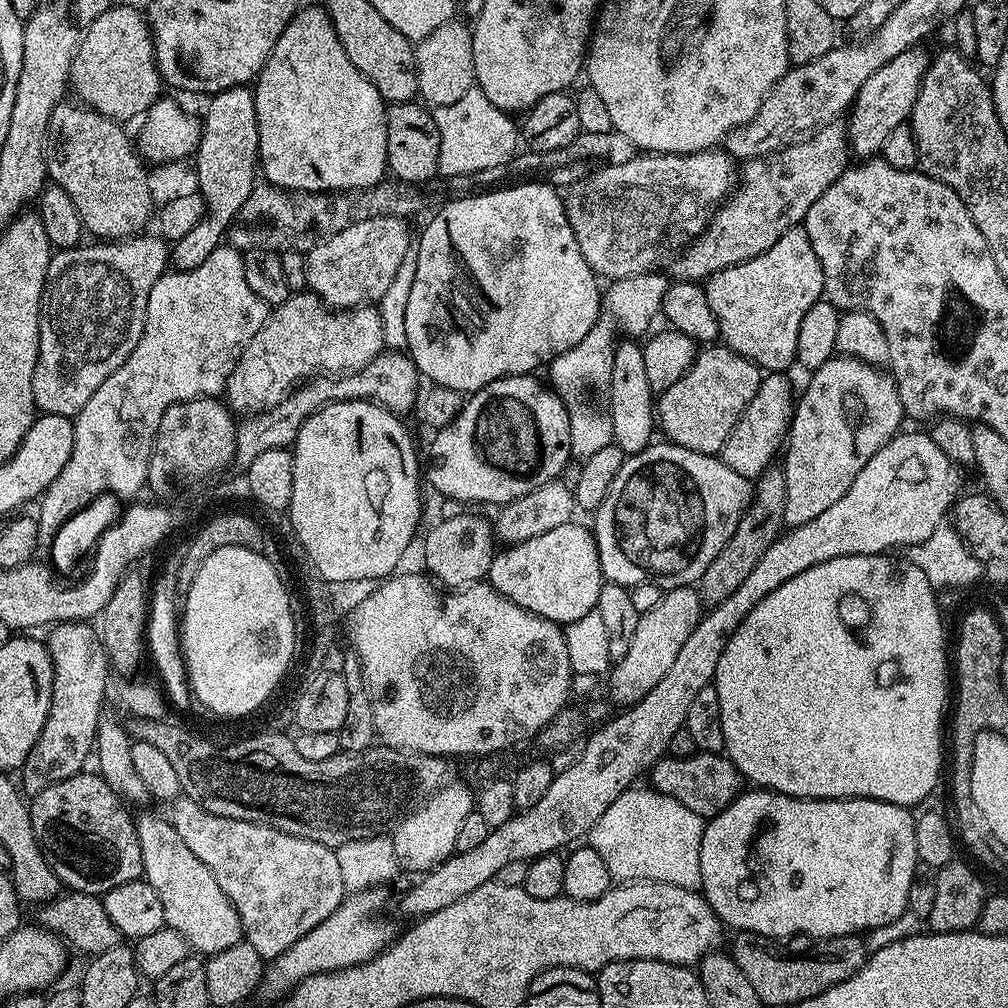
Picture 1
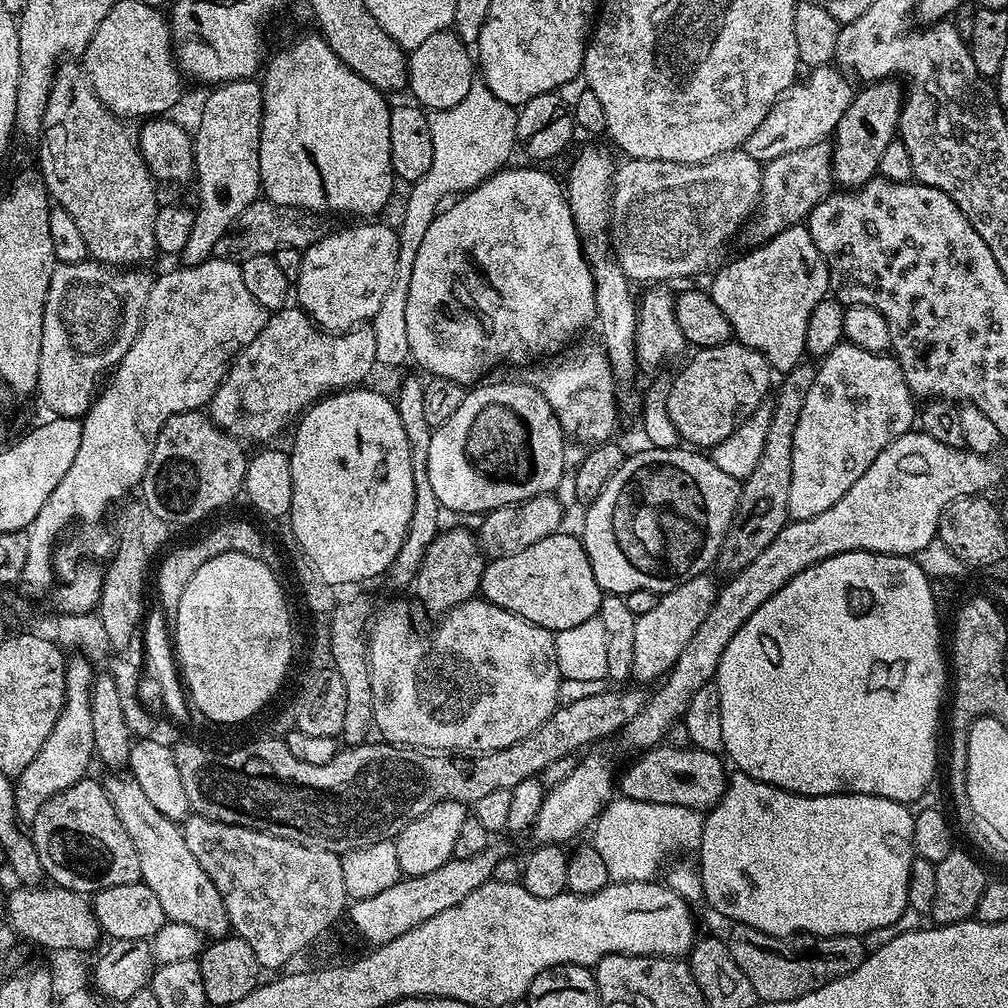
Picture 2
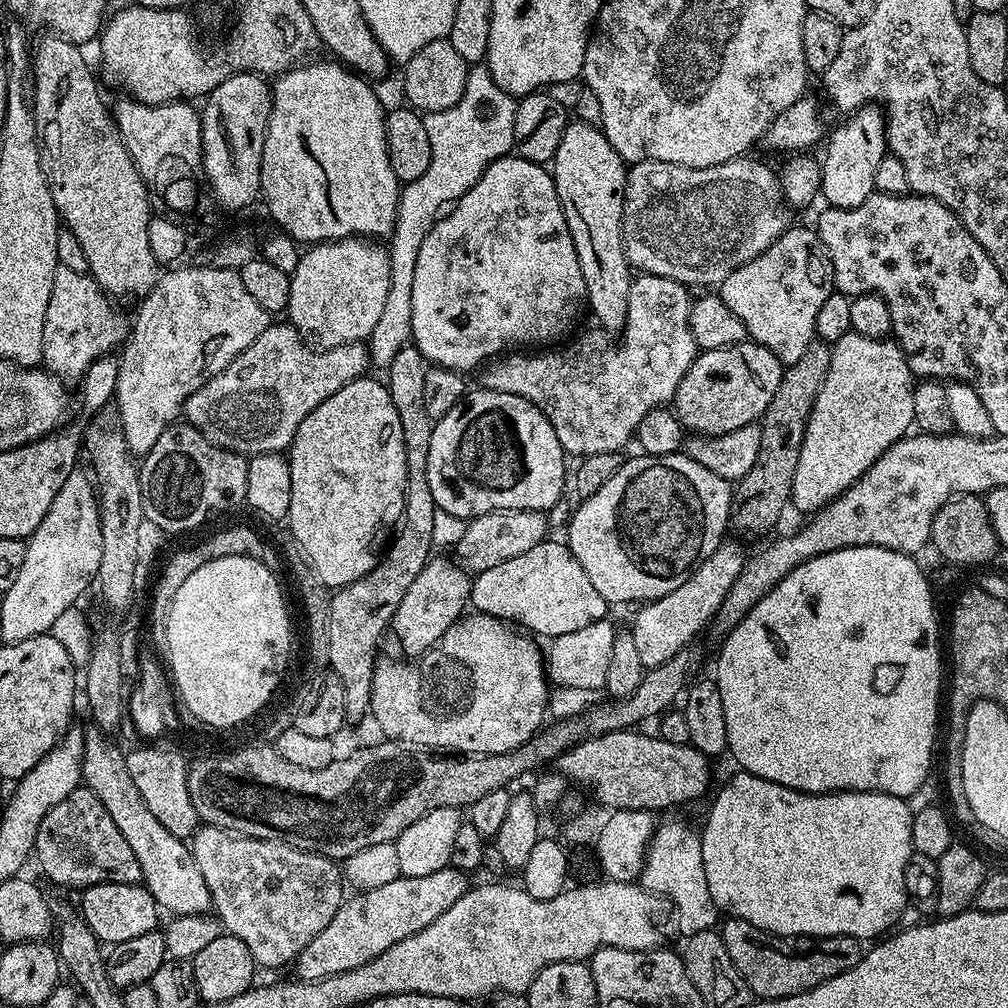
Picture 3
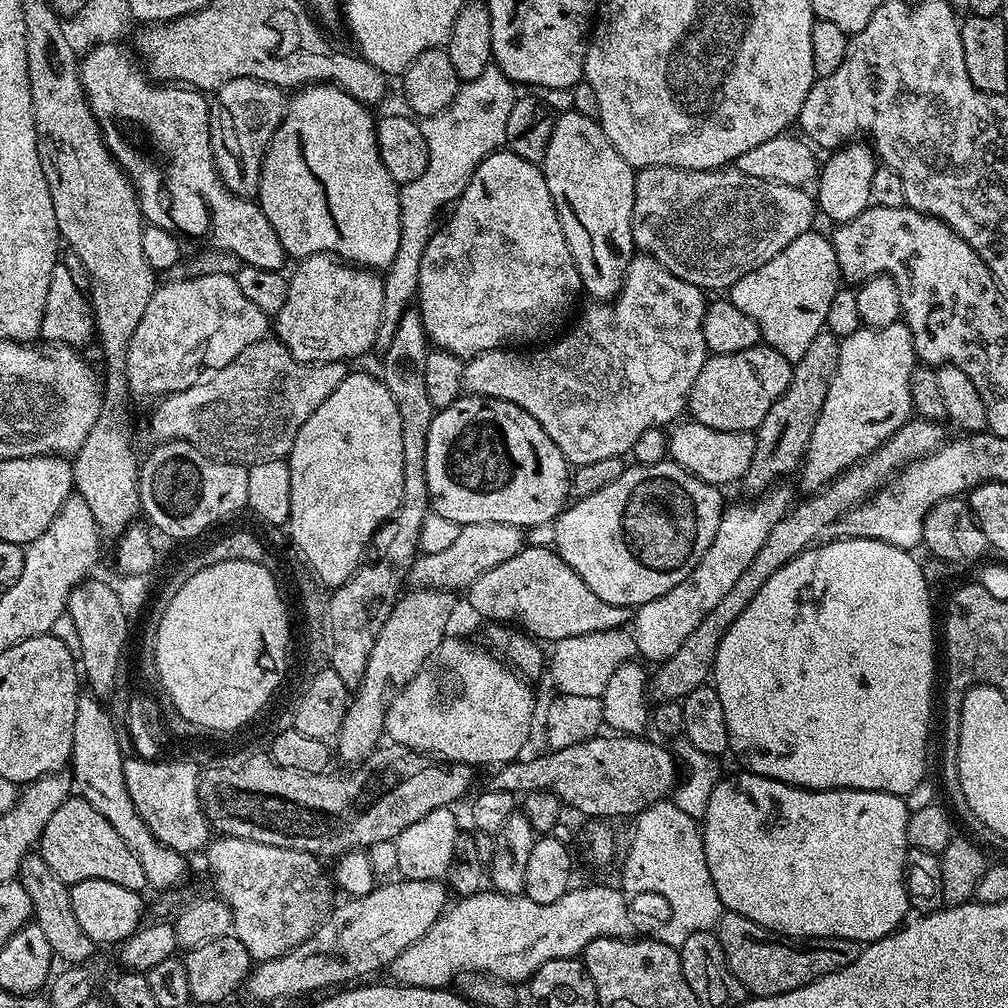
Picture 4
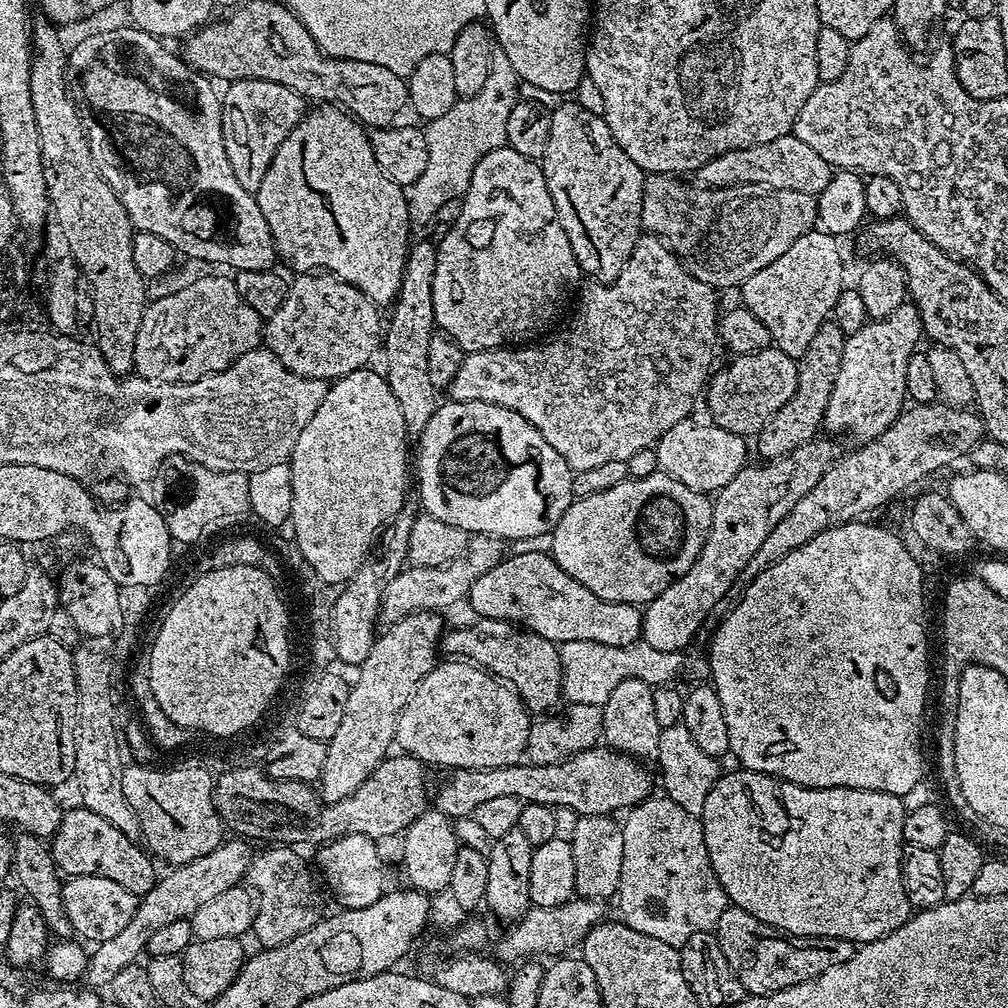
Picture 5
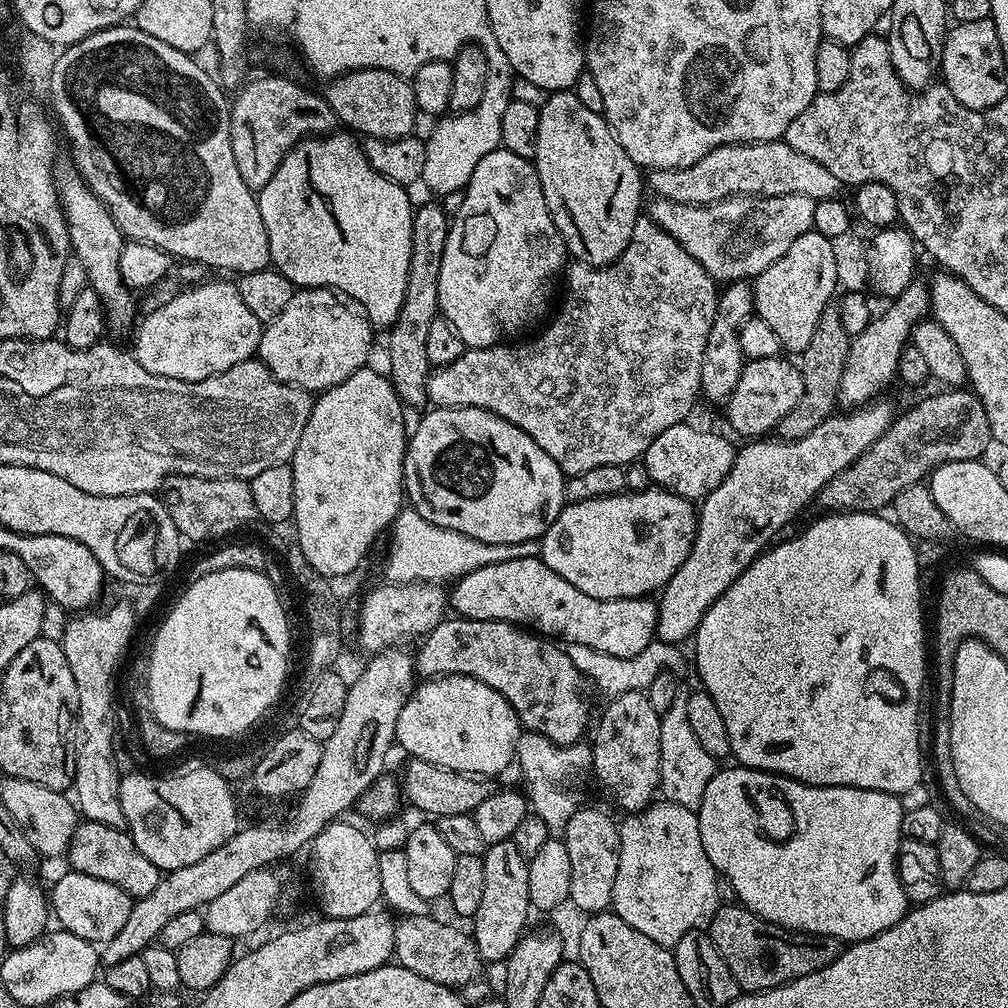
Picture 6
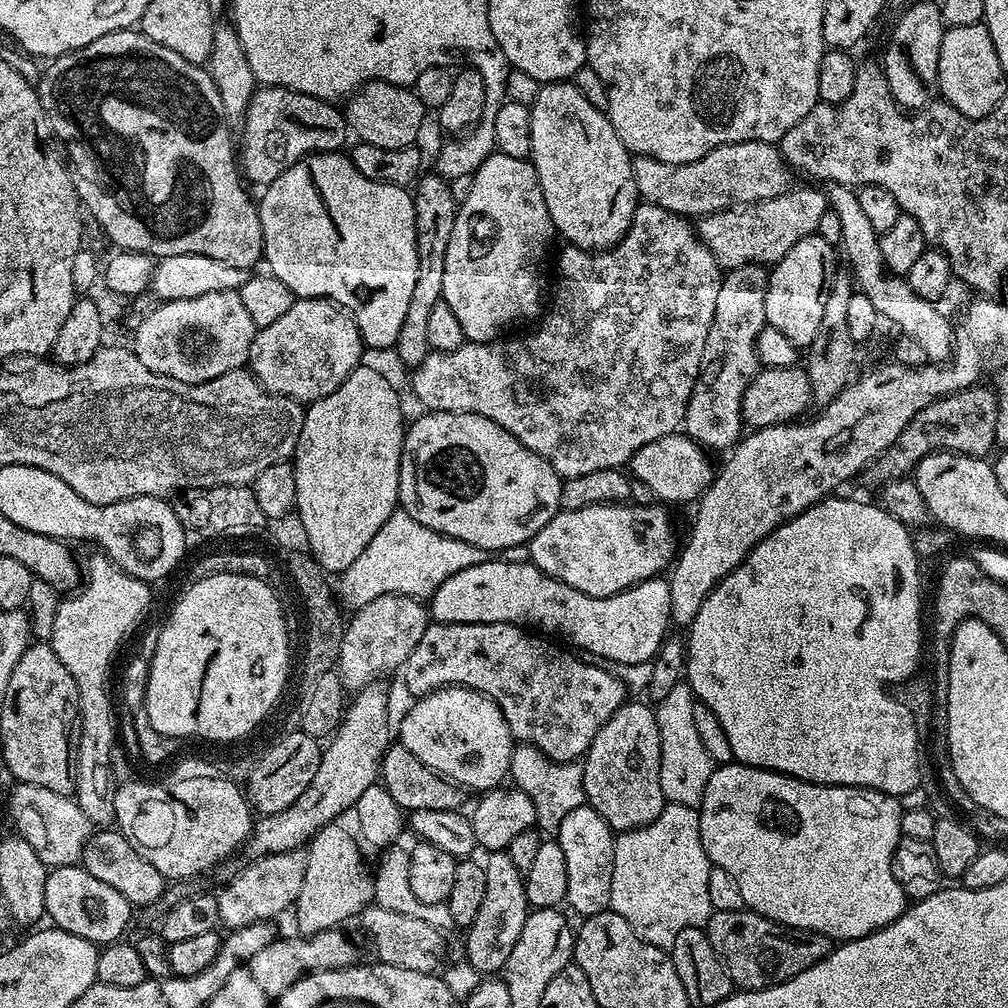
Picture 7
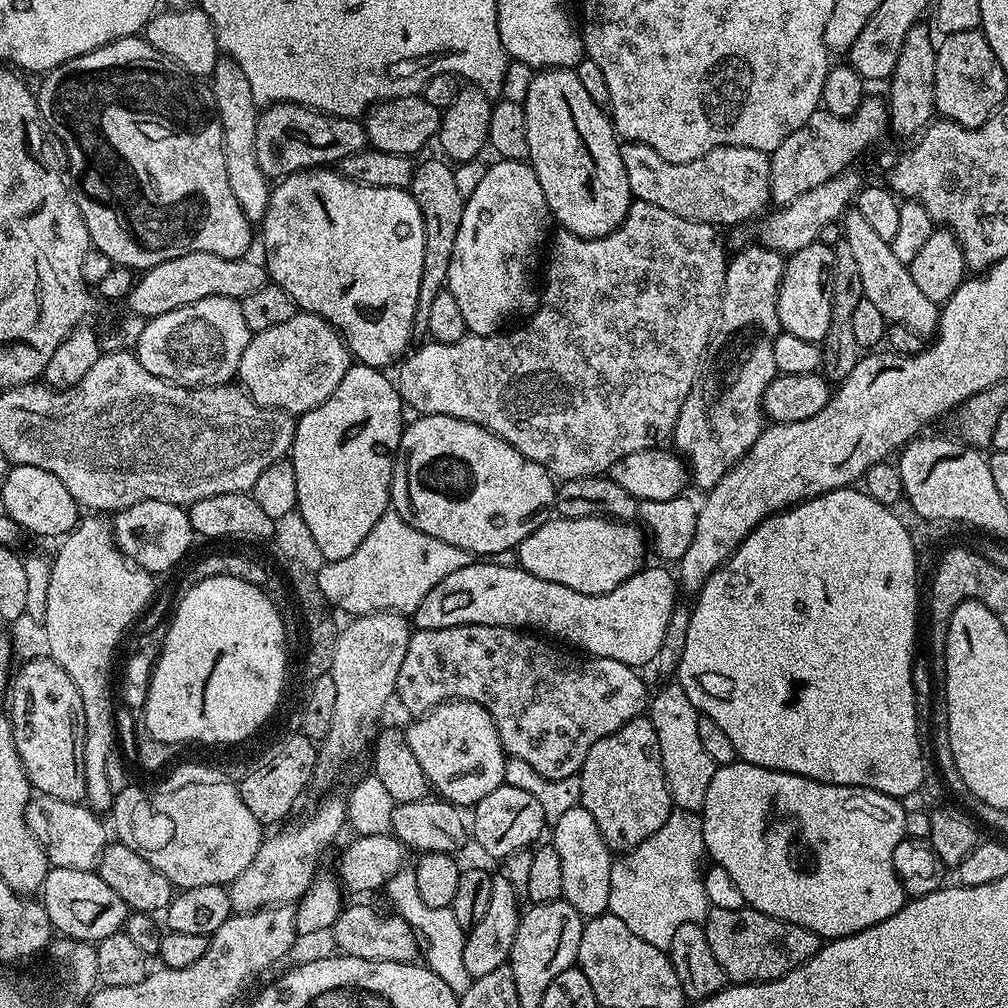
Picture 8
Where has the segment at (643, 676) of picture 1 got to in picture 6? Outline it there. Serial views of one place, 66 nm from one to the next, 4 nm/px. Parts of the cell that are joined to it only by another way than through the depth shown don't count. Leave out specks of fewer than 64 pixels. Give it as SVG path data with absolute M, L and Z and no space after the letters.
M877 398L851 410L837 411L830 418L826 418L822 426L810 430L810 434L797 440L756 438L745 443L748 445L744 449L741 447L737 451L734 466L730 466L730 474L726 474L724 481L711 494L704 497L699 505L694 546L686 562L682 562L678 570L674 570L674 574L659 593L656 634L661 641L677 646L683 645L683 640L687 636L689 639L695 633L696 627L700 625L712 603L781 535L779 532L811 500L813 503L819 497L822 486L826 486L830 478L842 474L846 466L850 466L867 448L874 446L874 442L878 442L886 434L893 424L894 411L892 412L891 406L883 399Z

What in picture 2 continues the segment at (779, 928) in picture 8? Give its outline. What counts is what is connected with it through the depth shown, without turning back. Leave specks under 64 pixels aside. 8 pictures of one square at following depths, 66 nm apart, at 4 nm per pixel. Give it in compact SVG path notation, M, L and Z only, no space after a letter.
M745 924L735 925L731 930L733 932L726 936L730 958L738 962L738 970L742 970L750 986L754 986L757 1001L765 1005L797 1000L838 978L846 978L846 974L862 966L866 955L863 939L858 936L825 936L817 939L809 952L792 956L792 948L788 945L791 943L787 939L754 930Z

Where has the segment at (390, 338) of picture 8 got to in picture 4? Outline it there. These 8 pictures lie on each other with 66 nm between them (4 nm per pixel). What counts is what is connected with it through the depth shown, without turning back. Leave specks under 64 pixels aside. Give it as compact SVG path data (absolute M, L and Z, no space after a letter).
M309 84L291 93L284 109L282 122L276 127L276 132L268 144L268 149L262 162L260 171L260 191L258 203L260 209L266 214L270 226L274 226L274 234L278 234L278 242L282 242L285 257L296 256L297 261L305 260L319 252L327 252L333 257L349 262L354 266L367 267L374 270L386 270L394 262L398 254L398 238L402 234L400 225L400 190L390 178L386 166L382 166L382 158L378 154L378 142L376 141L377 117L371 116L369 105L355 100L346 90L342 90L333 84Z

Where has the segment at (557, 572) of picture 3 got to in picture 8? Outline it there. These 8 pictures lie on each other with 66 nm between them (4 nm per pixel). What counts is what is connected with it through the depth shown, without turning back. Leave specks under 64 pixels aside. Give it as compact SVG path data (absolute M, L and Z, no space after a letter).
M473 562L462 566L462 570L454 570L454 574L446 574L426 598L416 608L414 624L422 628L453 628L463 624L485 624L499 628L531 630L545 637L553 636L556 640L565 640L573 649L581 648L581 653L589 657L610 658L623 664L641 666L651 665L662 646L662 638L666 638L666 626L670 626L672 611L678 607L676 592L678 580L664 568L645 566L635 572L622 586L610 590L604 596L594 594L578 594L578 590L570 590L570 586L558 586L558 582L546 582L546 578L538 578L525 568L512 564L496 564L500 562Z

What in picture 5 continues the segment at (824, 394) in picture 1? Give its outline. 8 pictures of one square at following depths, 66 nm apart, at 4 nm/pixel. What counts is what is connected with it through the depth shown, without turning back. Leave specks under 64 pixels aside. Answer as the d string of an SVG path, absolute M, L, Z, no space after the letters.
M906 302L894 310L894 314L886 314L881 320L869 320L862 330L854 330L854 334L844 337L842 362L838 366L838 379L834 382L834 390L830 390L830 406L826 406L823 431L836 436L849 436L862 445L867 440L878 438L893 424L906 407L906 362L910 362L912 353L917 351L916 344L922 340L920 315L911 302Z

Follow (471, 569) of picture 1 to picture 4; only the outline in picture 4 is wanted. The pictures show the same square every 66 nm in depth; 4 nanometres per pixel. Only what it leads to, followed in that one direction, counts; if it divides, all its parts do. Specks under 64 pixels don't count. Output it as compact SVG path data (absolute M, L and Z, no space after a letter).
M427 586L412 591L416 592L408 590L401 595L390 618L386 618L382 630L378 630L374 650L370 650L370 662L366 662L366 674L348 701L338 743L340 756L349 760L349 765L359 764L371 752L376 751L385 735L384 719L388 717L388 705L392 703L394 693L422 671L440 648L440 643L449 635L448 623L452 620L457 597L447 590Z

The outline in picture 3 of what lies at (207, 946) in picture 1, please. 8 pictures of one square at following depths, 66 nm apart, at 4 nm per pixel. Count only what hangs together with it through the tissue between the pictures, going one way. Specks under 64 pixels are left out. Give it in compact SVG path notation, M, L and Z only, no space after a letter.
M91 731L84 732L83 787L88 788L98 798L98 802L102 802L102 806L106 806L110 818L114 818L114 826L122 830L122 838L126 838L130 850L134 850L134 858L138 858L140 863L144 887L150 890L150 894L165 913L172 916L205 915L212 908L212 895L206 886L206 878L202 878L202 870L198 870L198 862L194 862L191 847L181 837L170 834L170 830L166 830L166 826L162 826L162 822L158 822L158 818L150 814L146 802L142 802L142 794L138 794L138 786L134 786L134 778L130 778L130 770L126 770L125 753L119 743L111 744L108 741L111 739L105 733Z

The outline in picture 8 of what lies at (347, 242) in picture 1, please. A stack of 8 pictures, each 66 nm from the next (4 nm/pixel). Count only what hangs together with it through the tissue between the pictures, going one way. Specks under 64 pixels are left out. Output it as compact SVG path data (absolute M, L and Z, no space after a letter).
M300 310L287 322L253 335L242 354L238 380L258 406L303 414L332 397L353 363L348 345L335 326L312 312Z

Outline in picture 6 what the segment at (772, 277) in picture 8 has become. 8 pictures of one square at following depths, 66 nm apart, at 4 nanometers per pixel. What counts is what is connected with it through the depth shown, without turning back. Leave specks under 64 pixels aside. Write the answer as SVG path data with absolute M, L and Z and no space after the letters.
M738 280L727 285L728 288L719 293L716 301L715 321L712 323L710 338L706 342L706 354L702 360L702 378L700 390L703 399L713 400L723 405L729 394L738 386L738 378L744 373L746 357L740 345L740 327L753 315L752 284L746 280Z

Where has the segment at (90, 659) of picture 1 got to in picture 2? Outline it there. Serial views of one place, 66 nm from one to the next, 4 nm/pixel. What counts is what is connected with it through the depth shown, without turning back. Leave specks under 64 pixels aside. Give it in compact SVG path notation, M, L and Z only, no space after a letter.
M80 654L73 655L64 665L66 670L66 690L64 705L58 714L58 722L54 722L54 730L50 730L50 738L42 742L42 750L34 754L33 760L22 770L13 783L14 806L16 816L21 822L30 822L34 814L54 794L74 786L74 782L85 779L89 775L88 767L94 764L94 729L90 723L90 698L94 679L94 664Z

